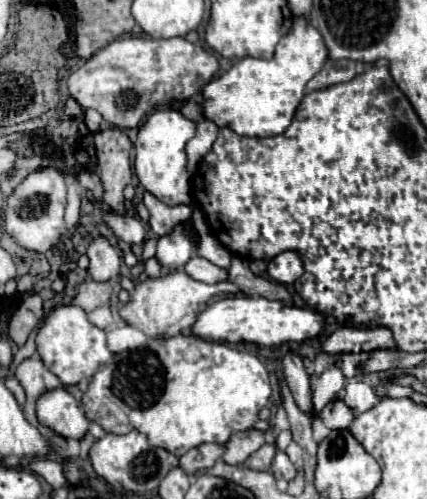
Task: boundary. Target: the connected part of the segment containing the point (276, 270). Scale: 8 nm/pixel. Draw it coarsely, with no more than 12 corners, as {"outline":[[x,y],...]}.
{"outline":[[293,251],[279,253],[267,265],[277,283],[295,283],[303,265]]}

